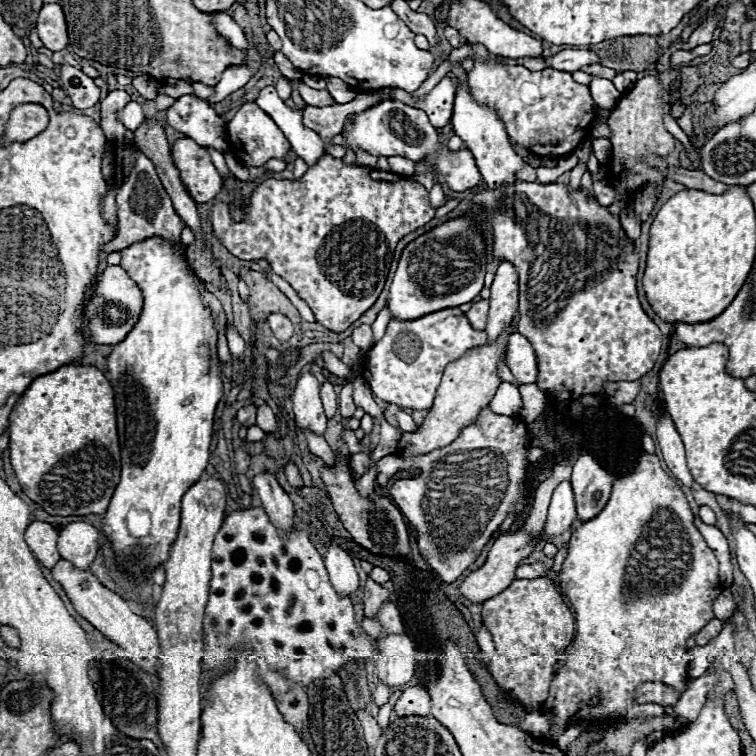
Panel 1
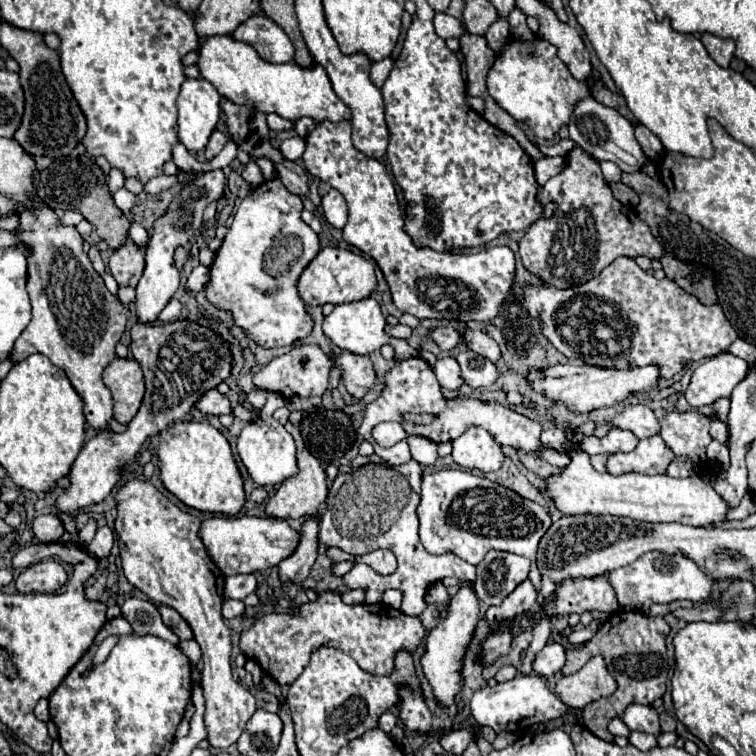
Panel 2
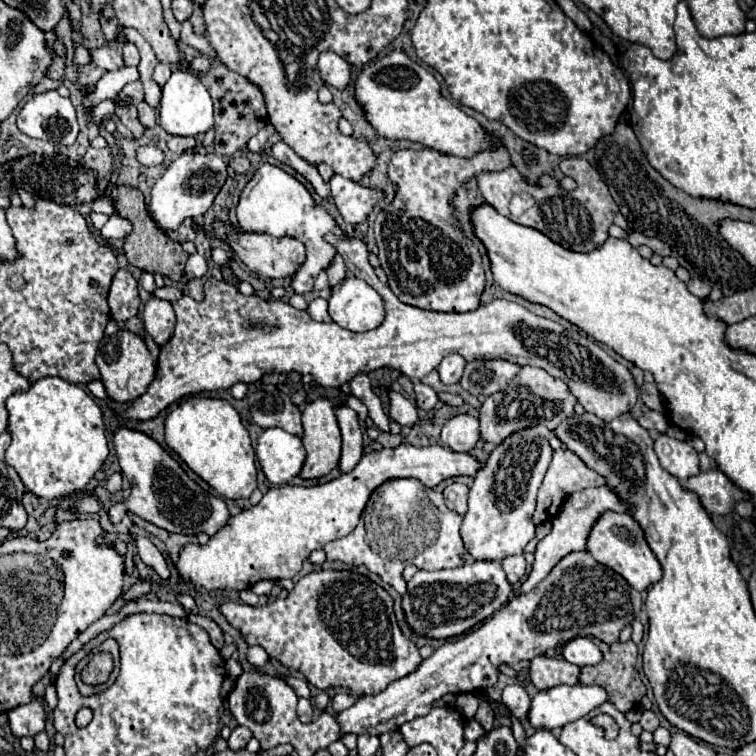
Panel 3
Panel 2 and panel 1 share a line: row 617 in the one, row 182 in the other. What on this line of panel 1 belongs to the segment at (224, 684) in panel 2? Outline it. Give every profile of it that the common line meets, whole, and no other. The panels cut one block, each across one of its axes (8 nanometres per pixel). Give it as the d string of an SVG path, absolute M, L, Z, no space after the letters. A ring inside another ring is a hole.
M180 138L172 144L172 162L196 204L210 202L222 192L222 178L214 168L208 150L198 146L192 138Z

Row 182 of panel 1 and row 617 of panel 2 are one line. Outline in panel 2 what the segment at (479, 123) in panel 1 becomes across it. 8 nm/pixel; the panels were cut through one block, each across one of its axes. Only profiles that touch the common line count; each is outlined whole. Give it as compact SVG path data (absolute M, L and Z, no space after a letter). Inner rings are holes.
M524 580L516 586L516 590L506 596L502 600L502 604L498 606L490 606L486 612L486 620L488 624L496 624L500 620L512 620L514 616L518 616L518 612L528 612L536 606L536 588L530 580Z

